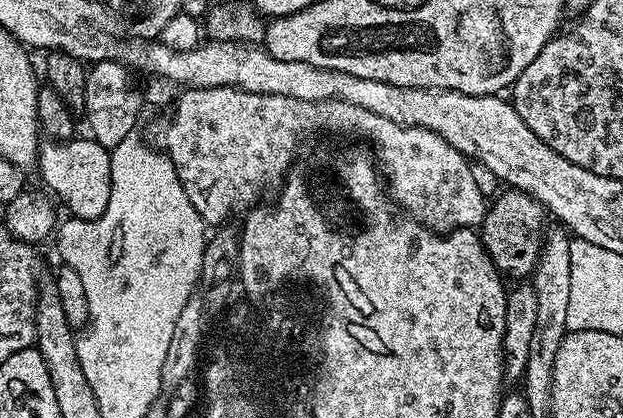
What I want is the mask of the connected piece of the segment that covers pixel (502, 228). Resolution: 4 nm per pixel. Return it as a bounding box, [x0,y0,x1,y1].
[481,188,545,280]

